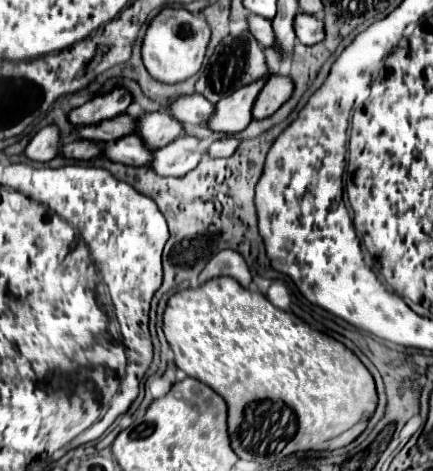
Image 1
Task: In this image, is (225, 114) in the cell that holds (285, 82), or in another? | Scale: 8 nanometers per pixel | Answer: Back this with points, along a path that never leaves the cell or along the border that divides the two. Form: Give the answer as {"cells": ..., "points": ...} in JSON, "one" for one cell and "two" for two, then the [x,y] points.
{"cells":"two","points":[[253,118],[252,111],[255,107],[256,99],[259,99],[260,91],[263,91],[264,85],[267,85],[269,76]]}

